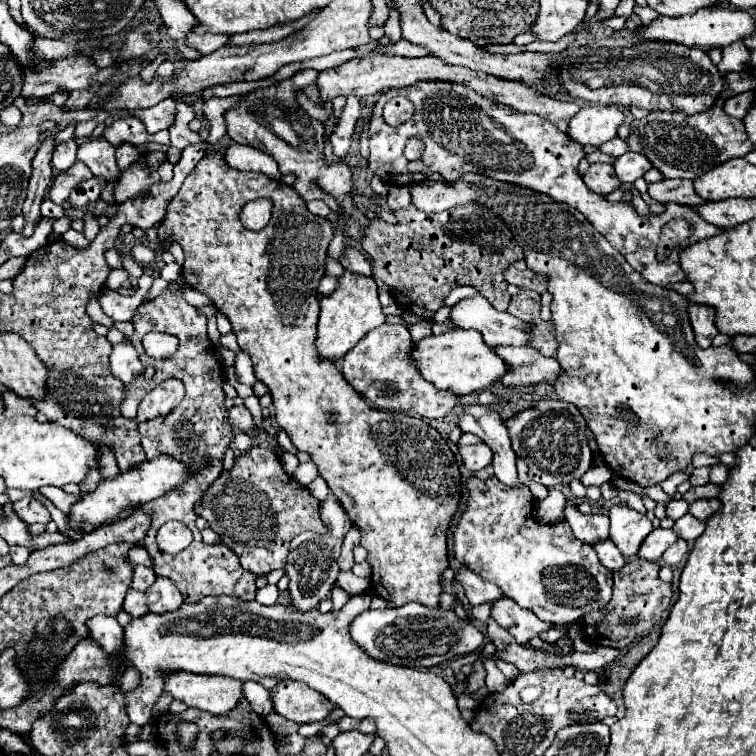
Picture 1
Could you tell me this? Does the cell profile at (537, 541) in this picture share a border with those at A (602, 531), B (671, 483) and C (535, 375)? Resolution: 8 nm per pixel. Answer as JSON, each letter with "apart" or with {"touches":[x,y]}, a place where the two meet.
{"A":{"touches":[575,536]},"B":"apart","C":"apart"}

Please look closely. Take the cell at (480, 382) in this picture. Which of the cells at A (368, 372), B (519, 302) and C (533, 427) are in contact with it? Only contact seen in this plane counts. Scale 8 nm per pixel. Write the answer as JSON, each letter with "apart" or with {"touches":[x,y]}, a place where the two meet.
{"A":{"touches":[424,378]},"B":"apart","C":"apart"}

